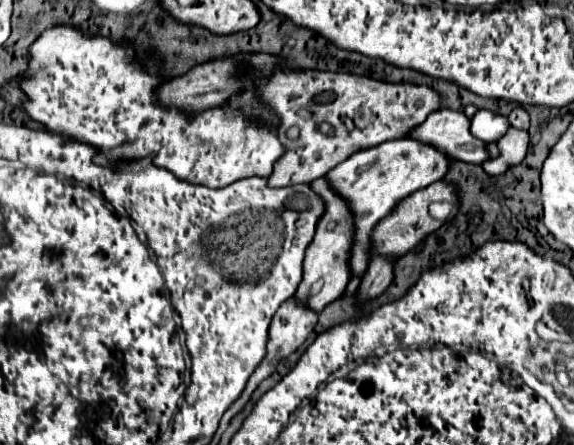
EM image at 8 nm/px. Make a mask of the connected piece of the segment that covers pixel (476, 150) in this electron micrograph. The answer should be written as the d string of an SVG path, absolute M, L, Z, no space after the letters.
M441 109L431 113L419 127L409 133L409 137L437 147L451 159L481 165L489 159L487 143L477 139L469 127L471 119L467 119L463 111Z

